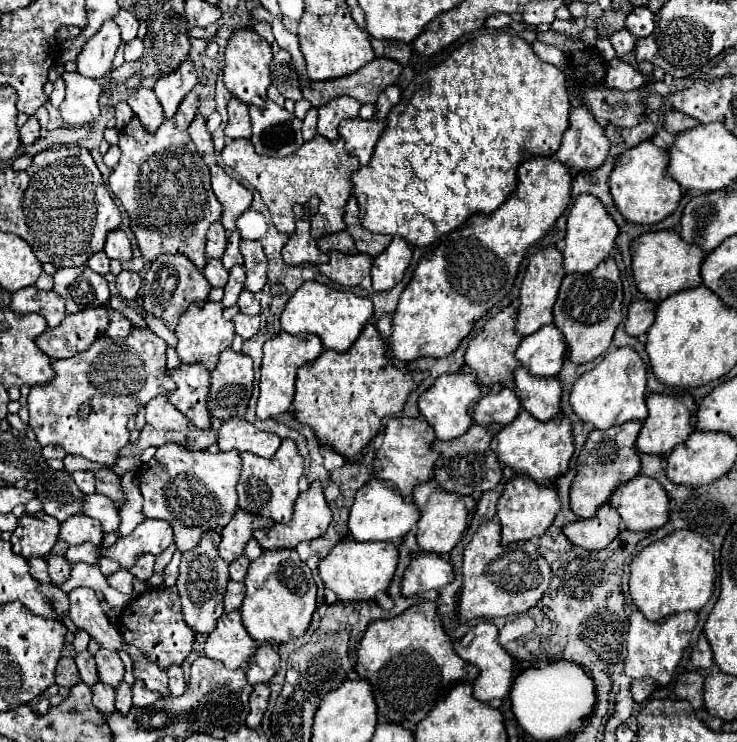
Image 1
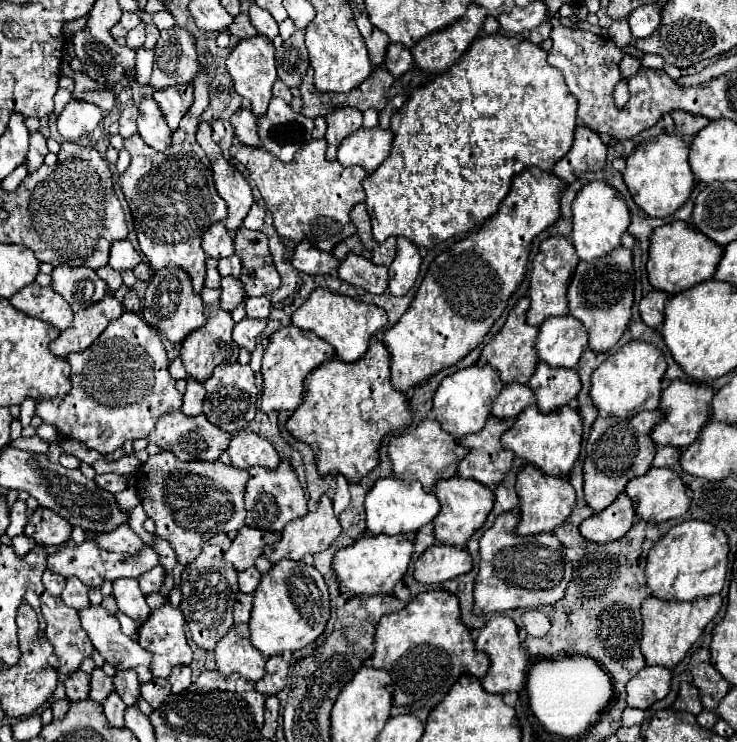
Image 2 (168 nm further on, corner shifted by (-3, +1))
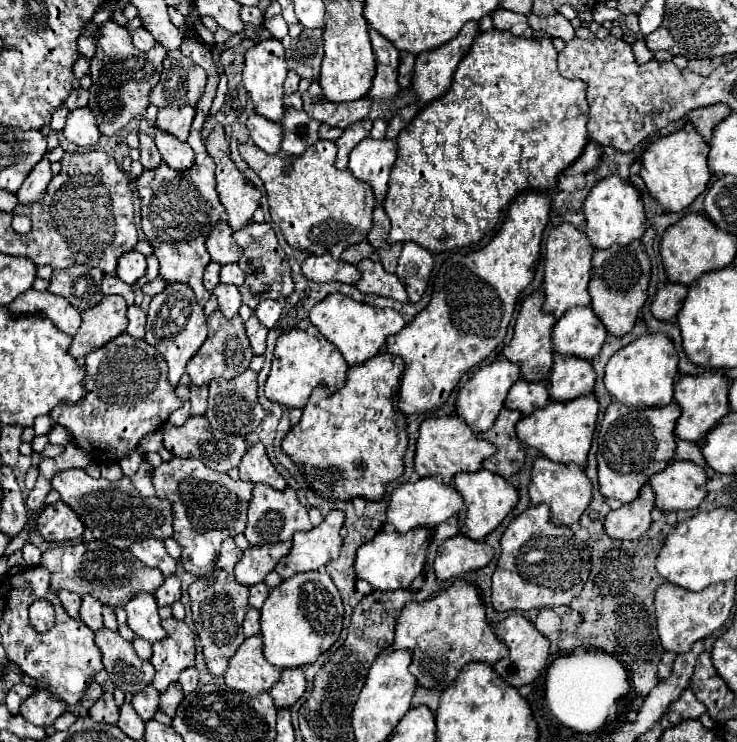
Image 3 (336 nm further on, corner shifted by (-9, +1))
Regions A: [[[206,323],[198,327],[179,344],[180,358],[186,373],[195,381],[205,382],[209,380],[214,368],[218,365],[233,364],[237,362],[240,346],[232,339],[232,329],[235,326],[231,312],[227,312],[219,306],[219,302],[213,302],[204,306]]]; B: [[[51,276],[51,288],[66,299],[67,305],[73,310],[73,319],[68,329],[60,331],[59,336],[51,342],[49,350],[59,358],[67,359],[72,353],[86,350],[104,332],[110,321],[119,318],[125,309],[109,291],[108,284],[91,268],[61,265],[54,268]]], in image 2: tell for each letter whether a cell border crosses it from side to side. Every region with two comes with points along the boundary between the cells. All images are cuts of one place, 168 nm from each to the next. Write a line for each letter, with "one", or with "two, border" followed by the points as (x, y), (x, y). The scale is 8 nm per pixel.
A: one
B: two, border (108, 290), (96, 303), (73, 313)

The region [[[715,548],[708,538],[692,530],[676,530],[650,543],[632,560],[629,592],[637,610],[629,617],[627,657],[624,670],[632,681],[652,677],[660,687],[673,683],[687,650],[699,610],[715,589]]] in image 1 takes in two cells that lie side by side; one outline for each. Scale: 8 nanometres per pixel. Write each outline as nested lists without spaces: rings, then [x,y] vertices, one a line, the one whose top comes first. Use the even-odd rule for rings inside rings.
[[[676,530],[650,543],[632,560],[629,592],[638,611],[651,621],[660,621],[682,611],[700,610],[715,589],[715,548],[708,538],[692,530]]]
[[[635,610],[629,621],[627,657],[624,663],[626,677],[632,681],[652,677],[660,687],[670,686],[676,676],[679,661],[691,643],[691,633],[699,621],[699,610],[674,613],[660,621],[651,621],[642,611]]]

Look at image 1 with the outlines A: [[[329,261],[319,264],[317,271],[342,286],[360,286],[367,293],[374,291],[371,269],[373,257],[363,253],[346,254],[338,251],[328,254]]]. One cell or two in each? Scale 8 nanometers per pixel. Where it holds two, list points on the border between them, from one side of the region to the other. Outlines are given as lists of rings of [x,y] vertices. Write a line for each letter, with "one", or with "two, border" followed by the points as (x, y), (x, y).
A: one

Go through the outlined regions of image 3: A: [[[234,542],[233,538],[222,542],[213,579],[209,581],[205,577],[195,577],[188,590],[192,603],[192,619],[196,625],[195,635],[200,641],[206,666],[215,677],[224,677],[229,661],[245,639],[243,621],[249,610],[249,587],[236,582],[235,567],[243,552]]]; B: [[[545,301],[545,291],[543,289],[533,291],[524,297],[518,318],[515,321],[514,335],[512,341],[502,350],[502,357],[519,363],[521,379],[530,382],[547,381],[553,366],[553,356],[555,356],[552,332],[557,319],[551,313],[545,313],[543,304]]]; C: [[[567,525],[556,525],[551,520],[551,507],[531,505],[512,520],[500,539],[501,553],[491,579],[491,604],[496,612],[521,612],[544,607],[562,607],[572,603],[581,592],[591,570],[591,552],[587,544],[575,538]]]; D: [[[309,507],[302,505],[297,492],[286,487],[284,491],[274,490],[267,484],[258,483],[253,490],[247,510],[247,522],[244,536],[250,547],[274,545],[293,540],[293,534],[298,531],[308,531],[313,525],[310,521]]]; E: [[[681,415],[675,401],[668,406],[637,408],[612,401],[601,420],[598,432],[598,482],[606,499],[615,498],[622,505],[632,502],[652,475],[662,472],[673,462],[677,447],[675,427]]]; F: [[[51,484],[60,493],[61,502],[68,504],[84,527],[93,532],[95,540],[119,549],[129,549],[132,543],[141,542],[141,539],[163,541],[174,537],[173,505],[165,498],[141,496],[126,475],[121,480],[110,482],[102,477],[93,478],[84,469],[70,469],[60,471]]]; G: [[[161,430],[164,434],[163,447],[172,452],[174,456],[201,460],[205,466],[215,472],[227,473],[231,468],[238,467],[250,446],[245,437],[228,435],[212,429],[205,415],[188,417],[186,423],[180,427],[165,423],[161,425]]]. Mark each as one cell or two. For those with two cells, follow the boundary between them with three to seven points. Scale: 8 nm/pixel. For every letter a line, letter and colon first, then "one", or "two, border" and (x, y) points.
A: one
B: one
C: one
D: one
E: one
F: one
G: one

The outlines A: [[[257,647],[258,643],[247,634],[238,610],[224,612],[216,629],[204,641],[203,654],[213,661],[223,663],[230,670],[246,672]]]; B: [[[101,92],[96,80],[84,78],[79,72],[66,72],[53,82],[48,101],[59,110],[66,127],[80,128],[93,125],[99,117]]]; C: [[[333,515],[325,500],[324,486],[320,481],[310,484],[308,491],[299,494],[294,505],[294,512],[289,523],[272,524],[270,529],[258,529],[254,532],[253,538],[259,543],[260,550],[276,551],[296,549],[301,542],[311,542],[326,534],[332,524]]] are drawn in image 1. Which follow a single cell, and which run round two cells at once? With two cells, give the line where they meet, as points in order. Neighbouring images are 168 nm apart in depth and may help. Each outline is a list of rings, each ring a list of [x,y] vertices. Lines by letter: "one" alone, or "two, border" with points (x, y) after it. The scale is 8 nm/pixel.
A: one
B: two, border (62, 77), (65, 83), (65, 96), (59, 109)
C: one

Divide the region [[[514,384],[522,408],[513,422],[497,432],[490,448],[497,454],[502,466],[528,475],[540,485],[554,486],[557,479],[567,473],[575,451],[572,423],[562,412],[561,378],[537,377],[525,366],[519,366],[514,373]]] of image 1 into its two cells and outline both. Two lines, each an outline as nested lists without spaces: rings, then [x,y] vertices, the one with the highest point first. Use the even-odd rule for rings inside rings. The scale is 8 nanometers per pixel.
[[[519,366],[514,373],[514,384],[521,406],[539,421],[548,421],[562,412],[561,378],[537,377],[525,366]]]
[[[521,408],[515,420],[497,432],[490,448],[497,454],[502,466],[510,467],[518,474],[528,475],[540,485],[554,486],[557,479],[567,473],[575,451],[572,423],[563,412],[548,421],[539,421]]]

